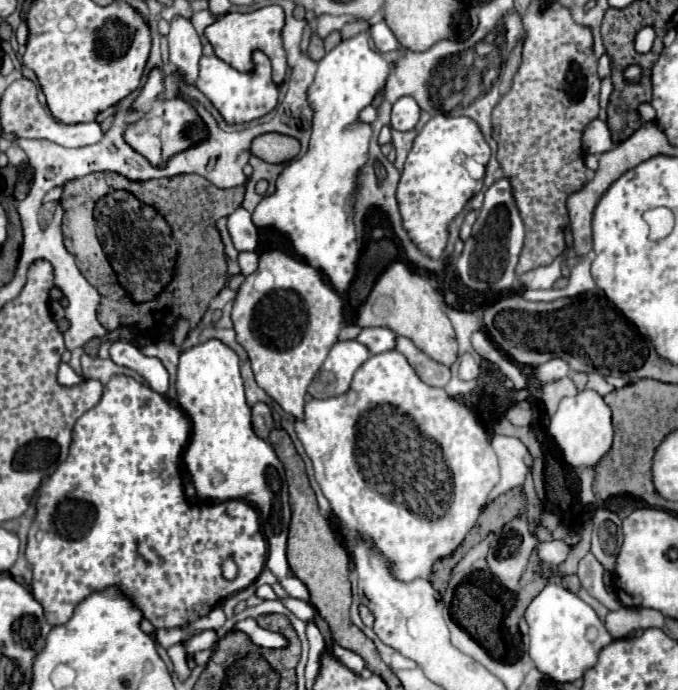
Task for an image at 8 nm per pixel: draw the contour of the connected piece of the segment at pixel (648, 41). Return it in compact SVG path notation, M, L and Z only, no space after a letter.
M643 26L635 36L635 50L641 54L649 52L653 46L653 40L655 40L655 30L651 26Z

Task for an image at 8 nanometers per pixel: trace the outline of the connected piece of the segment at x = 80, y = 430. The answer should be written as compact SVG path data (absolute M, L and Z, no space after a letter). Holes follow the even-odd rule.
M123 374L113 376L103 388L99 404L77 420L71 432L73 442L67 460L39 486L37 516L25 550L33 566L31 590L51 626L67 622L75 606L87 598L87 594L117 584L133 598L155 628L177 628L209 614L221 600L255 582L267 560L267 542L259 528L259 516L245 500L233 500L233 504L187 504L179 478L179 462L189 434L189 416L179 406L167 402L143 382ZM59 512L65 512L67 518L61 520ZM67 522L75 522L75 532L71 532ZM157 524L169 528L173 556L151 564L137 552L137 534L147 526L159 528ZM227 556L233 556L237 564L235 580L223 578L221 564Z

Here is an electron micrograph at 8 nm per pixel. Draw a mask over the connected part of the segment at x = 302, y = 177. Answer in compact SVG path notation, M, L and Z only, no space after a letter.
M365 32L341 40L331 52L327 52L319 60L319 68L315 74L315 82L309 90L309 102L315 110L313 116L313 134L309 142L307 156L293 160L281 172L275 194L263 198L257 208L253 210L253 222L257 228L275 226L277 230L285 232L295 252L315 270L319 270L337 292L345 292L351 278L355 276L355 262L359 258L359 246L355 242L355 226L353 226L353 200L355 200L355 182L357 172L367 162L371 126L359 122L359 112L369 106L379 90L383 90L385 80L389 74L389 66L383 56L369 48L369 36Z

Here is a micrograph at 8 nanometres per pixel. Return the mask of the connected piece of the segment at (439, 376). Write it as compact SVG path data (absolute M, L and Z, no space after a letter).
M399 336L397 350L409 360L409 364L415 368L419 378L429 386L445 386L451 378L451 368L445 364L439 364L431 360L427 354L423 354L409 338Z

